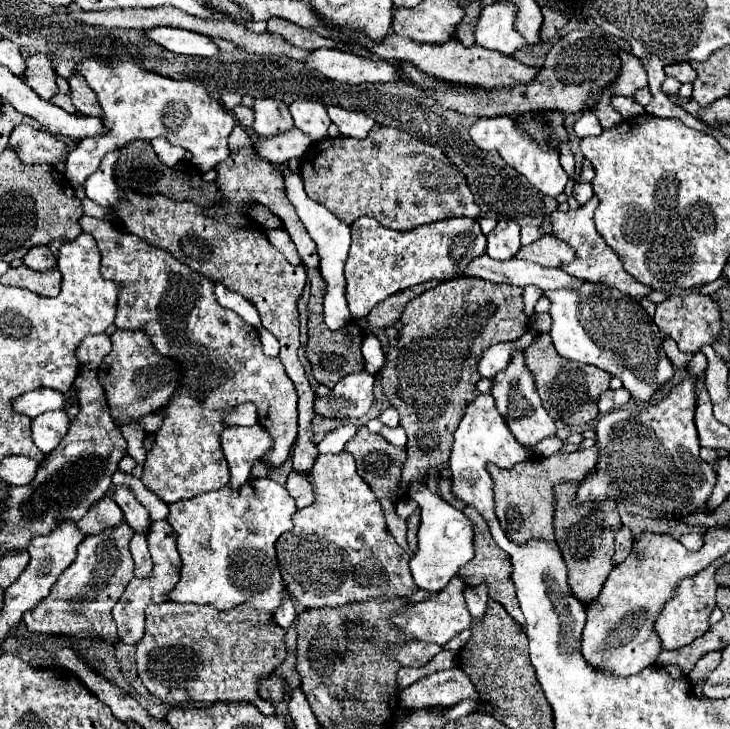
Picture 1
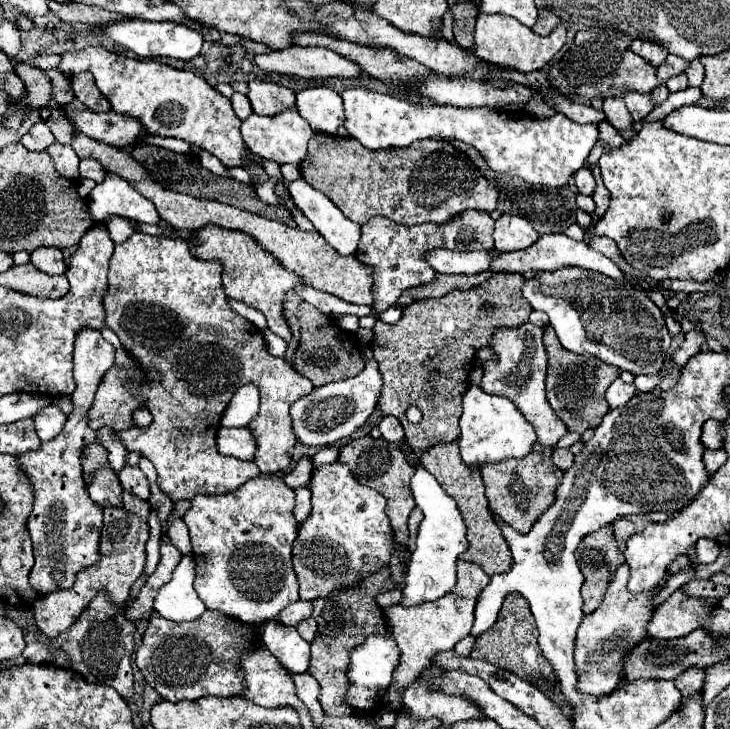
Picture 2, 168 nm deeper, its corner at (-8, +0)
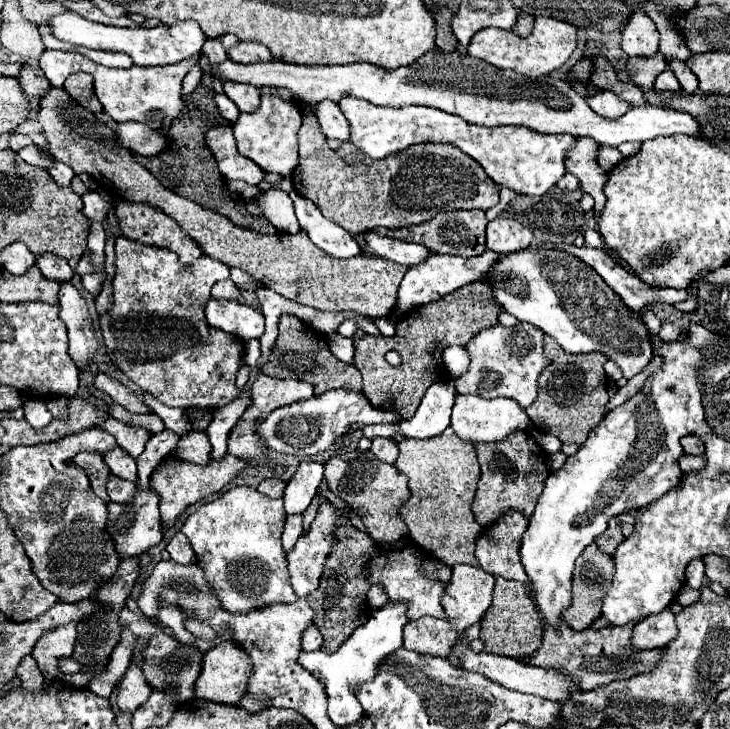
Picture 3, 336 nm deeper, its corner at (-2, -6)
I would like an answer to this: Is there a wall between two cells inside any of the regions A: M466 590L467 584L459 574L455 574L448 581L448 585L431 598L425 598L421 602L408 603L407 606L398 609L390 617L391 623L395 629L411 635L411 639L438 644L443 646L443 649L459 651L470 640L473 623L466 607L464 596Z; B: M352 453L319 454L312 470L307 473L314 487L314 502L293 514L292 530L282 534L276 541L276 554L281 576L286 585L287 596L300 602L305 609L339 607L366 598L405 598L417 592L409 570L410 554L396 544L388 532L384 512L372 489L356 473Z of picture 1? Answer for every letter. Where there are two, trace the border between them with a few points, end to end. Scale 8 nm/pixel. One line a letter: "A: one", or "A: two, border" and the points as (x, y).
A: two, border (470, 627), (457, 633), (443, 647)
B: one

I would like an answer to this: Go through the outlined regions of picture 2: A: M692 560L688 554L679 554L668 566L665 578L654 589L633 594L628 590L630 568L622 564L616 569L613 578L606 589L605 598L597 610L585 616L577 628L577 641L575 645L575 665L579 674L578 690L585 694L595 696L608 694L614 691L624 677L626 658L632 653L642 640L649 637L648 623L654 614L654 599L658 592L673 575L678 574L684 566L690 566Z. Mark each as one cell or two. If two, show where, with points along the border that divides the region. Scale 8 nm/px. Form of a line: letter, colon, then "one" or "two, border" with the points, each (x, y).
A: one

